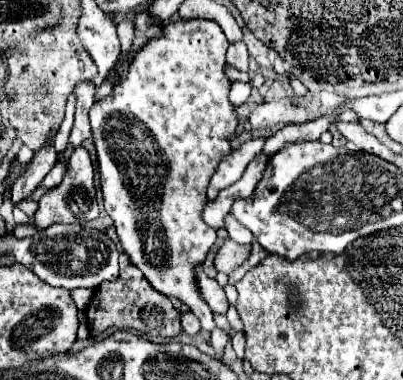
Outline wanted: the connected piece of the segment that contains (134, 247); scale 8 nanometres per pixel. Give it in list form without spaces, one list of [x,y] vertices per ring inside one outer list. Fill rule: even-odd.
[[[177,18],[177,20],[169,20],[163,26],[163,34],[161,38],[153,38],[147,42],[147,46],[143,46],[131,66],[127,76],[113,88],[113,92],[101,100],[95,100],[91,110],[89,110],[89,122],[91,122],[91,132],[93,132],[93,142],[97,148],[97,156],[99,156],[99,170],[101,170],[101,192],[103,192],[103,200],[105,200],[105,210],[111,216],[115,228],[117,228],[117,236],[119,236],[119,244],[123,248],[123,252],[129,256],[129,262],[133,266],[137,266],[147,282],[161,294],[169,296],[169,298],[179,298],[183,304],[189,306],[189,310],[201,320],[201,328],[203,330],[213,330],[215,322],[213,322],[213,312],[209,310],[207,302],[201,298],[201,292],[197,290],[197,280],[195,280],[195,272],[197,268],[205,262],[207,252],[211,250],[211,246],[217,240],[217,234],[213,228],[205,226],[205,222],[201,220],[201,210],[205,206],[205,198],[207,198],[207,184],[211,174],[217,170],[221,158],[225,154],[231,152],[231,144],[229,144],[229,136],[233,136],[235,126],[237,126],[237,114],[235,108],[229,102],[229,78],[225,78],[223,66],[225,66],[225,52],[227,52],[227,38],[221,30],[221,26],[213,20],[195,20],[195,18]]]

